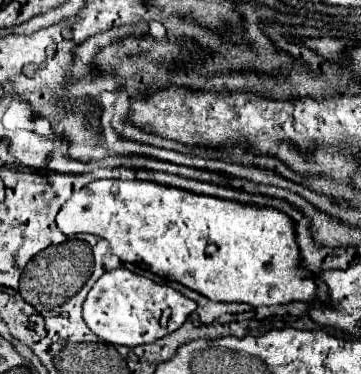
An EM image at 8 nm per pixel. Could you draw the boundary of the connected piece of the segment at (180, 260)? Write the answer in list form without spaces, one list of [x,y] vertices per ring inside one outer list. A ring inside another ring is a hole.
[[[94,180],[78,190],[56,216],[64,234],[90,232],[110,244],[112,254],[132,264],[146,264],[154,274],[180,282],[214,302],[246,302],[250,306],[272,306],[290,302],[318,302],[318,286],[306,276],[306,268],[296,242],[294,220],[272,206],[254,206],[230,202],[216,196],[194,194],[182,188],[156,182],[124,180],[120,192],[110,190],[110,180]],[[208,244],[216,244],[214,256],[206,252]]]

